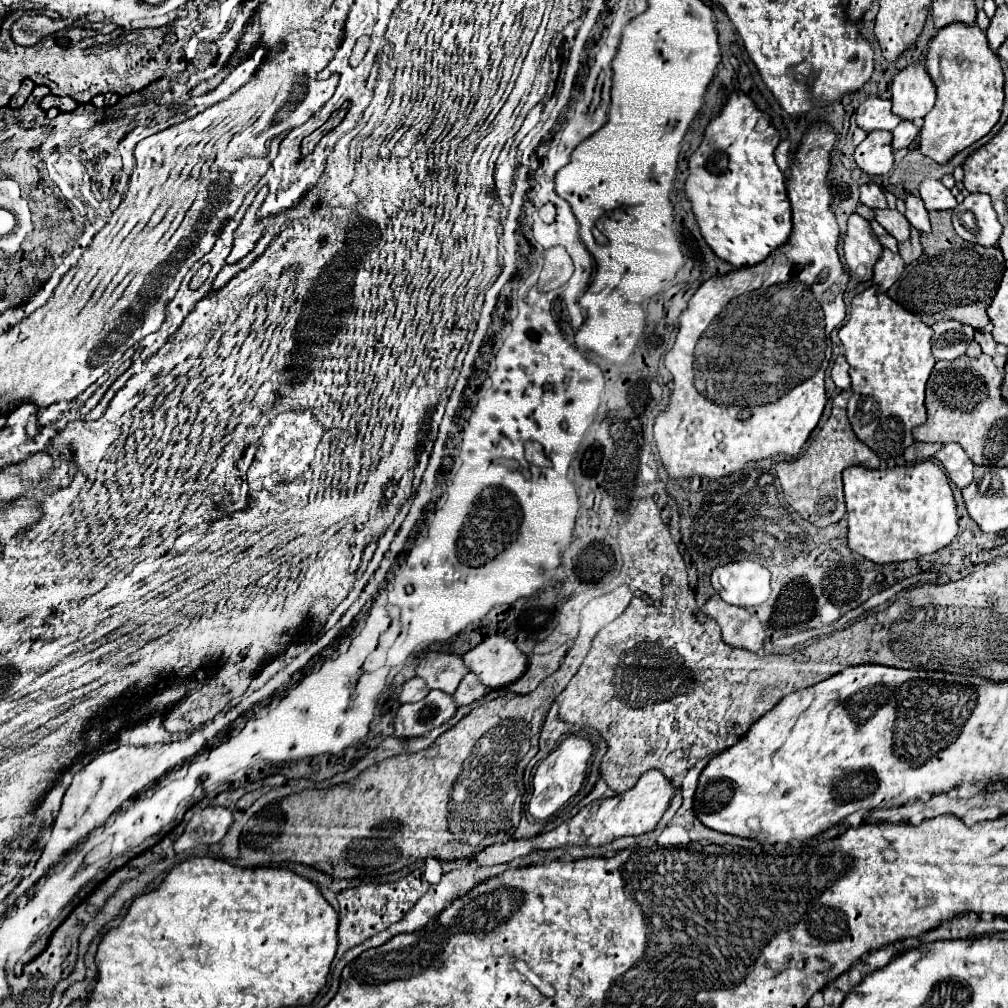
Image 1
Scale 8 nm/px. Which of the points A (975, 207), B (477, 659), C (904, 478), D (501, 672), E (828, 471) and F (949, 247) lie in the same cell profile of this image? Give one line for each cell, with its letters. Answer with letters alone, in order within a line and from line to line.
A
B D
C
E
F

